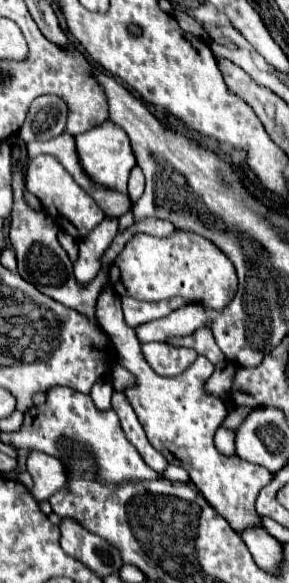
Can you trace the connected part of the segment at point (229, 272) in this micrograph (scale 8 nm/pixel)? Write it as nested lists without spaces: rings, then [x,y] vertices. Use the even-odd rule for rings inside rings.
[[[175,231],[169,239],[153,235],[133,235],[127,247],[115,259],[119,267],[119,281],[128,295],[139,301],[162,301],[167,297],[183,297],[189,303],[201,303],[211,309],[223,309],[235,297],[235,267],[233,263],[207,239]]]

